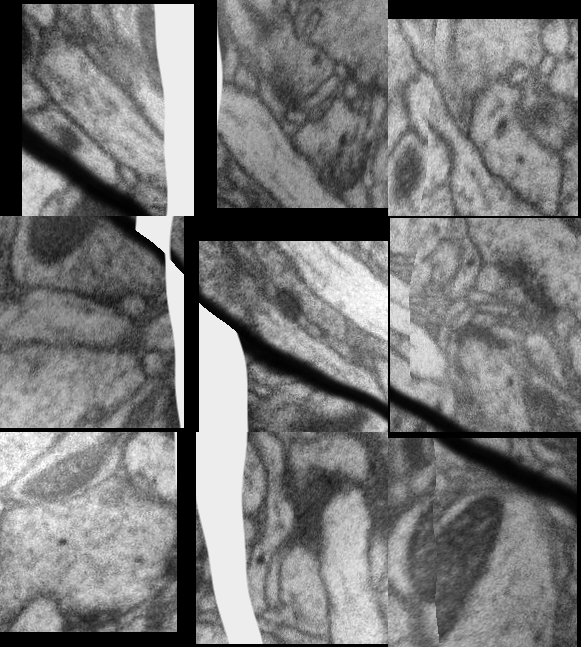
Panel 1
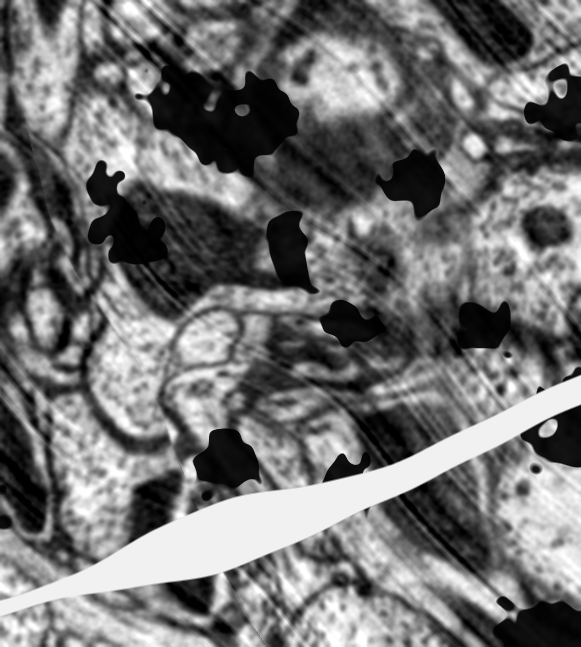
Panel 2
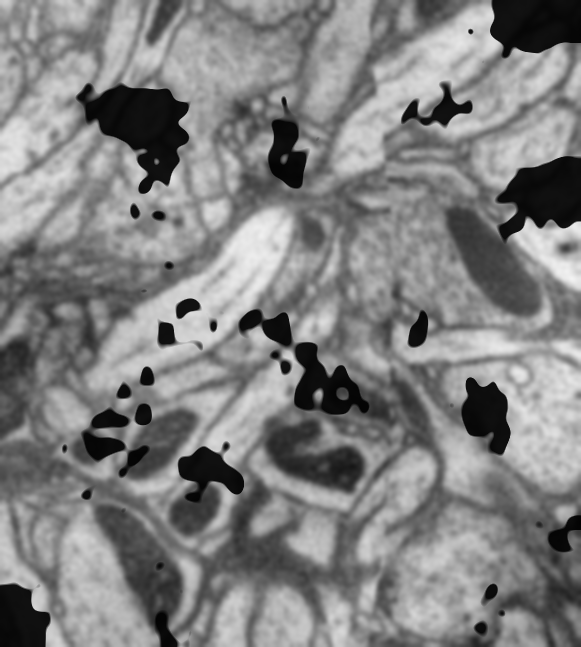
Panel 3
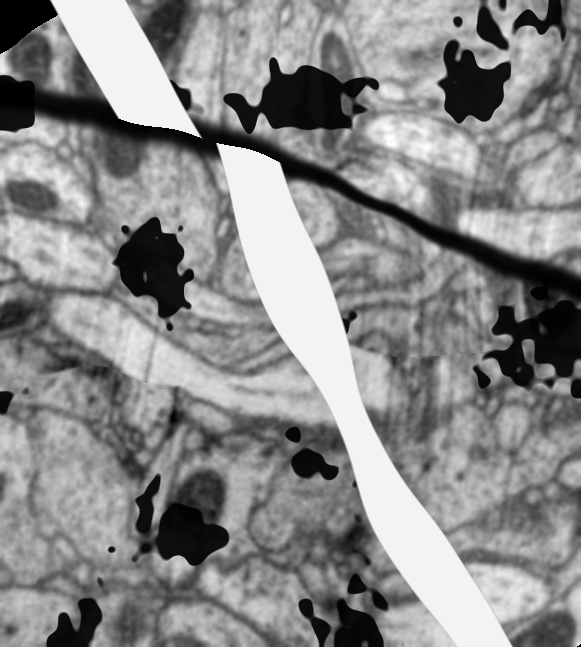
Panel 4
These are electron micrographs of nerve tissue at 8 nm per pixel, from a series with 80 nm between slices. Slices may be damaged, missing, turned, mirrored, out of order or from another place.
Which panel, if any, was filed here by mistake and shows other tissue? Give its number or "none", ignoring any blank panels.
2

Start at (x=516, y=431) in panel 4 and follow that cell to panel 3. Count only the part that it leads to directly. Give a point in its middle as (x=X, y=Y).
(x=66, y=412)

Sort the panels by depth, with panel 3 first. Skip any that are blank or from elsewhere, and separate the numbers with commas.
3, 1, 4

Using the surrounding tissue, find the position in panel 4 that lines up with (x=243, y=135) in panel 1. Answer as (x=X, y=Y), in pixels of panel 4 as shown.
(x=76, y=309)

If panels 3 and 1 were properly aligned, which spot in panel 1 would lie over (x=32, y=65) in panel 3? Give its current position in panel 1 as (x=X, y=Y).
(x=542, y=85)

